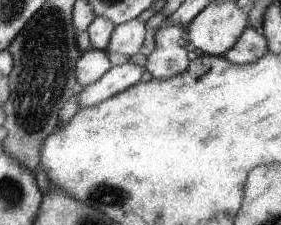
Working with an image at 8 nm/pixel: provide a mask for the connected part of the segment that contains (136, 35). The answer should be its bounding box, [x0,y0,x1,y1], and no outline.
[107,20,148,56]

